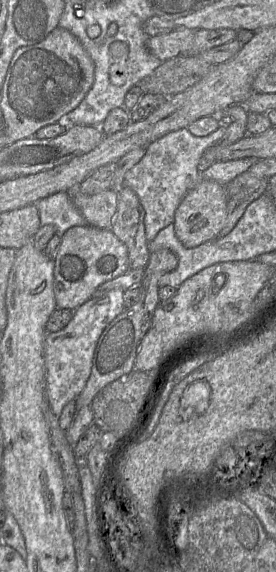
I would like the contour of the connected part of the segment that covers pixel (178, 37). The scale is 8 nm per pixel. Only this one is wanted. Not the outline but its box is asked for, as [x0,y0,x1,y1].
[146,28,197,61]

